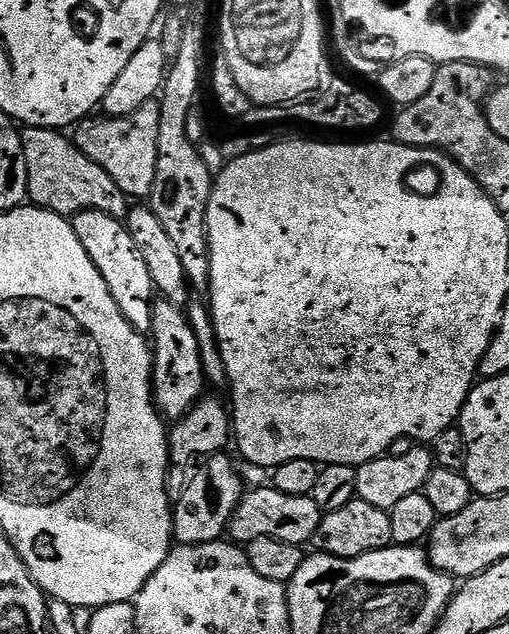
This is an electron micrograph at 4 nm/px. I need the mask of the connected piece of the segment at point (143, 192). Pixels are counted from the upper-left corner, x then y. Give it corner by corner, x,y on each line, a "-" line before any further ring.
156,100
148,101
139,111
122,117
93,115
76,126
75,143
91,163
99,163
130,199
148,199
155,183
155,163
159,159
159,111

